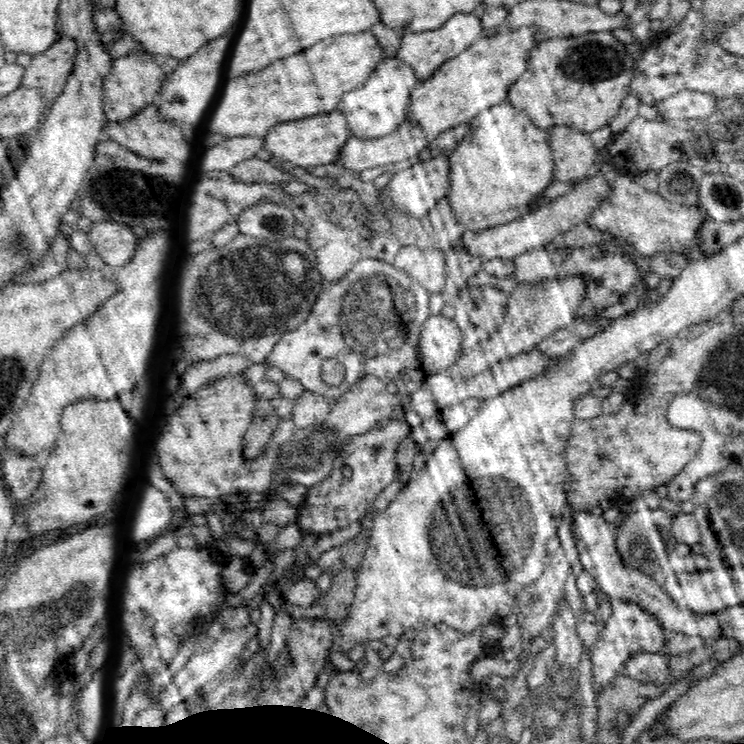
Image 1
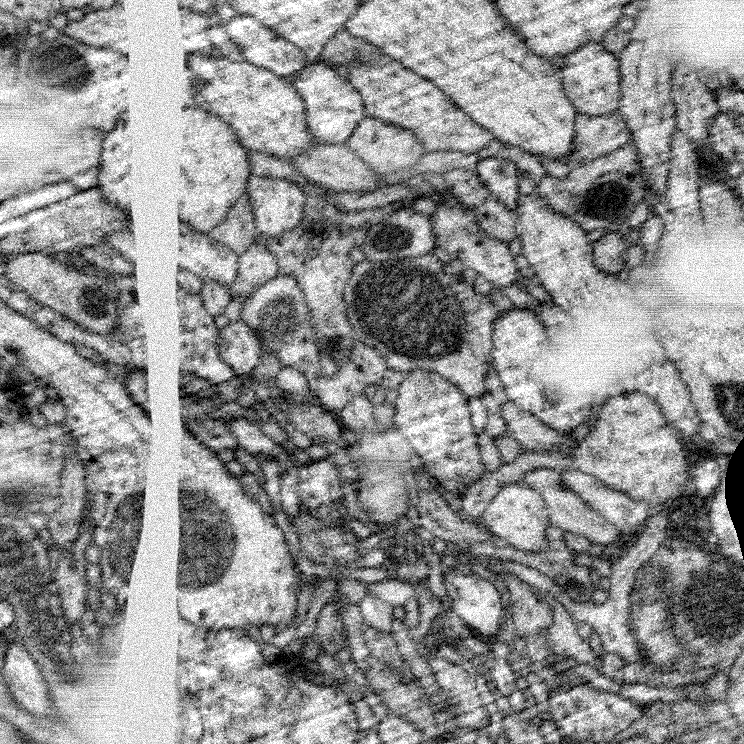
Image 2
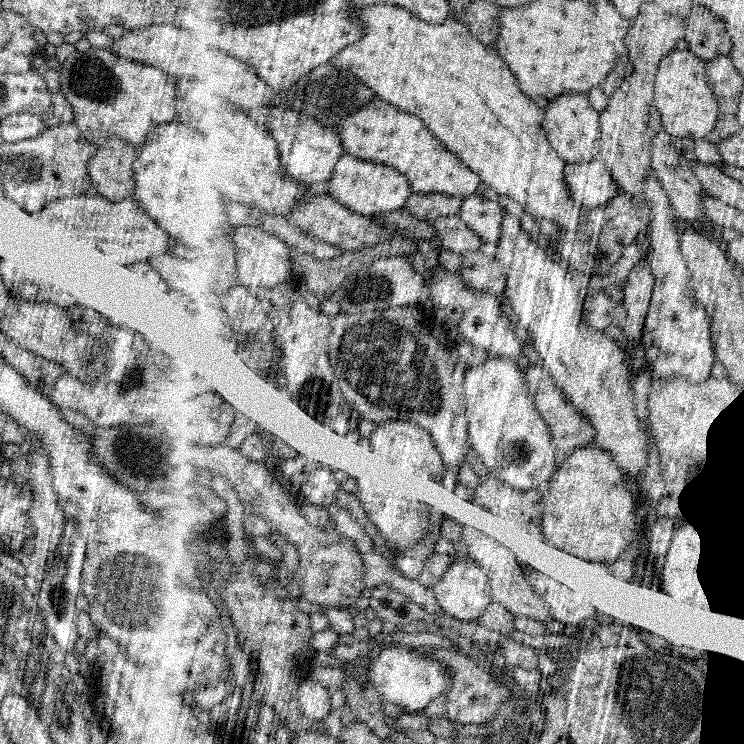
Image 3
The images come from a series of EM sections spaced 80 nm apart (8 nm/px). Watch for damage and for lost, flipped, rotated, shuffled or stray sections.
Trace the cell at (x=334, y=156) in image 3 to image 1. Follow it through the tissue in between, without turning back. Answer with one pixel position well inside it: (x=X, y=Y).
(x=378, y=108)

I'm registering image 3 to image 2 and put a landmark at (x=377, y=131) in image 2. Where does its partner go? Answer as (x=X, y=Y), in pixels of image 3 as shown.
(x=352, y=176)

